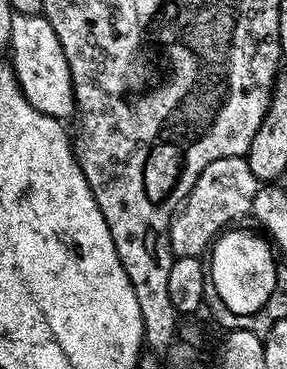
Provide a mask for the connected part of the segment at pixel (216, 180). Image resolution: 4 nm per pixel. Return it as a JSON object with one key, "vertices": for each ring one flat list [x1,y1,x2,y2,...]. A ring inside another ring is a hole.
{"vertices":[[228,156,216,159,191,189,181,209,172,218,170,227,171,247,176,257,198,257,228,226,236,219,248,215,252,210,253,200,260,186,245,156]]}

